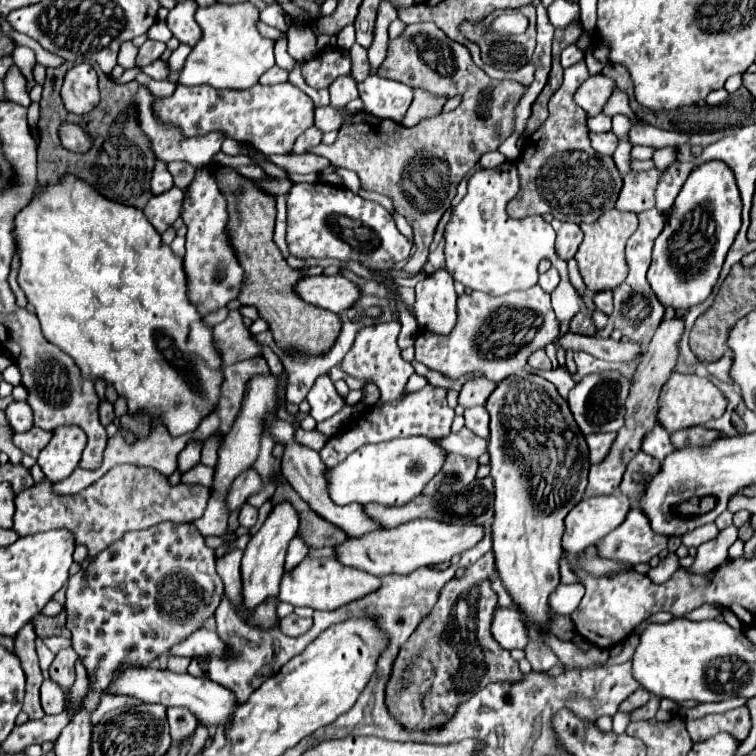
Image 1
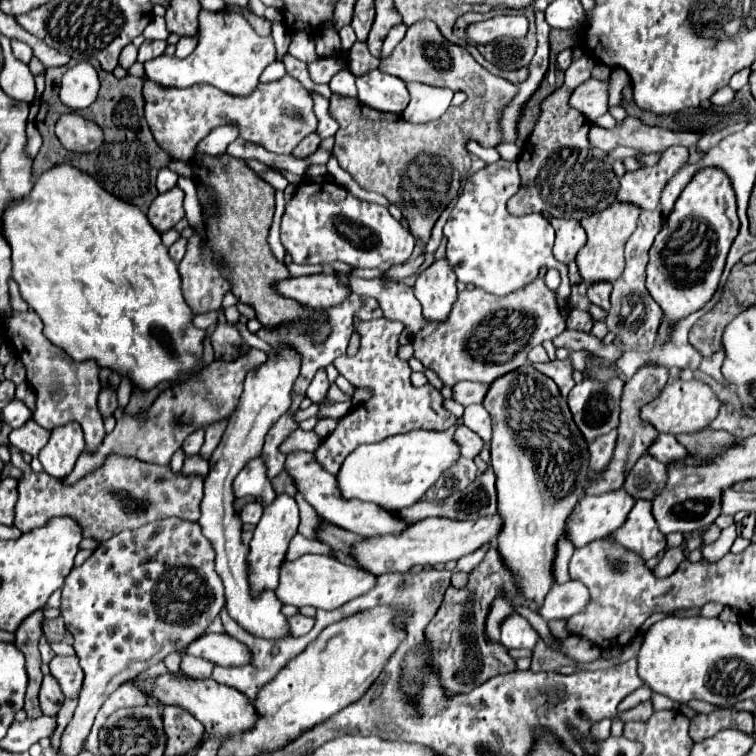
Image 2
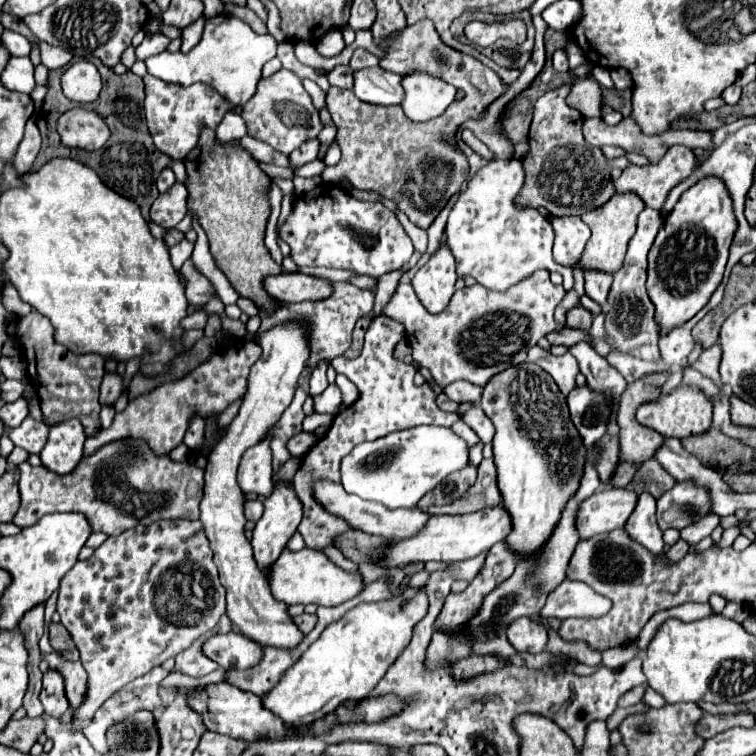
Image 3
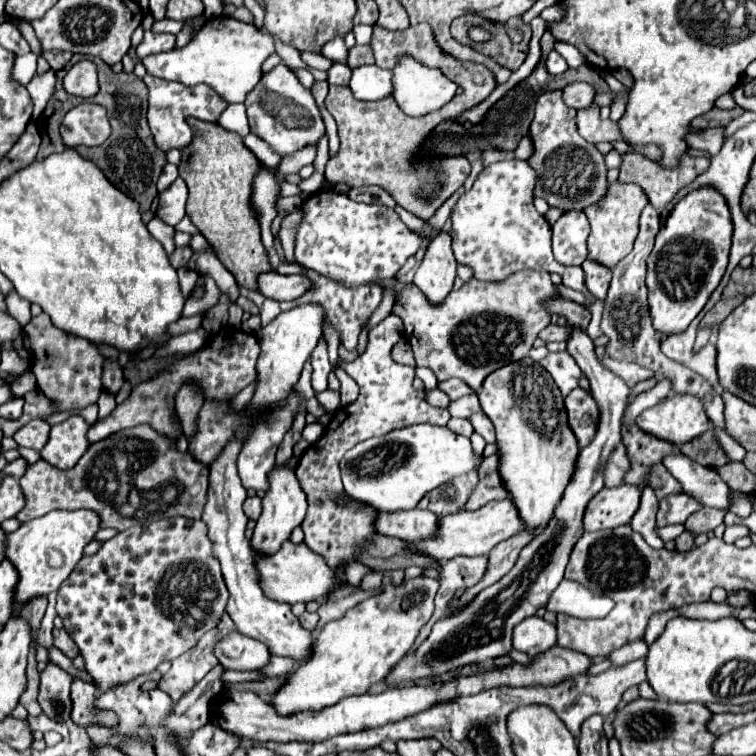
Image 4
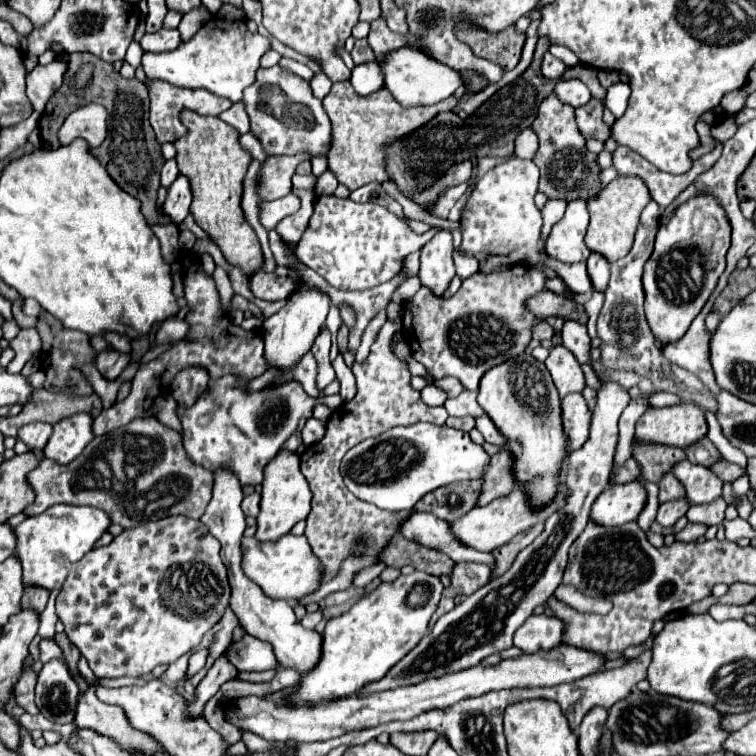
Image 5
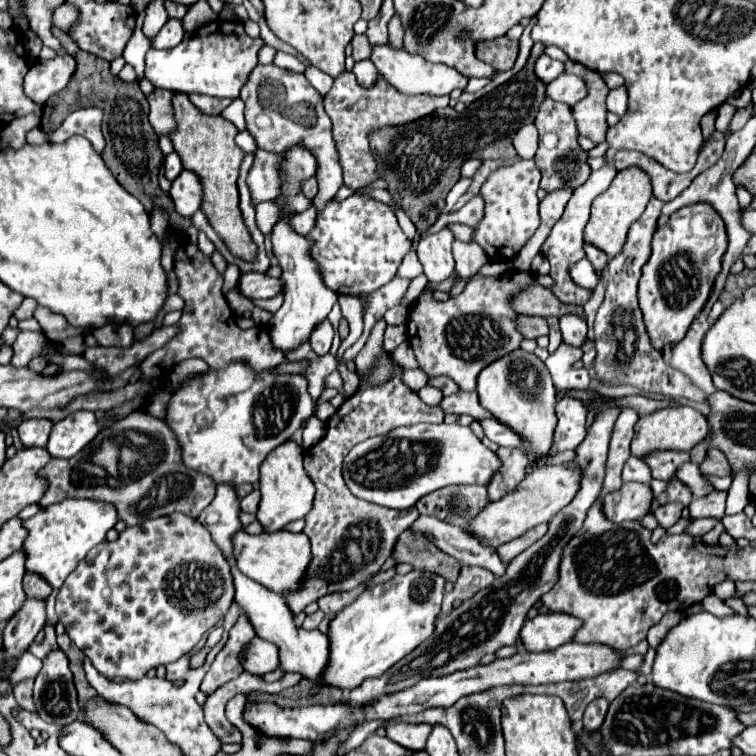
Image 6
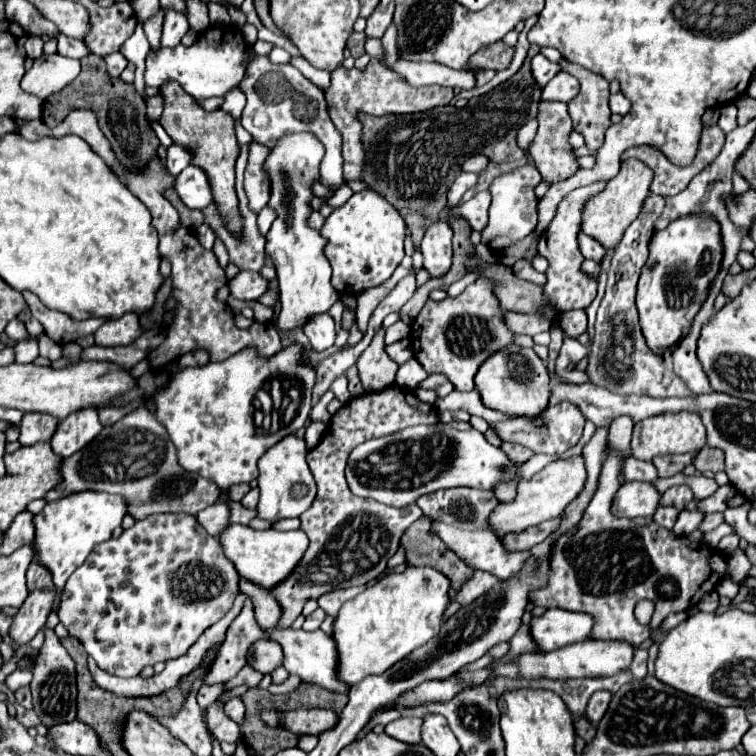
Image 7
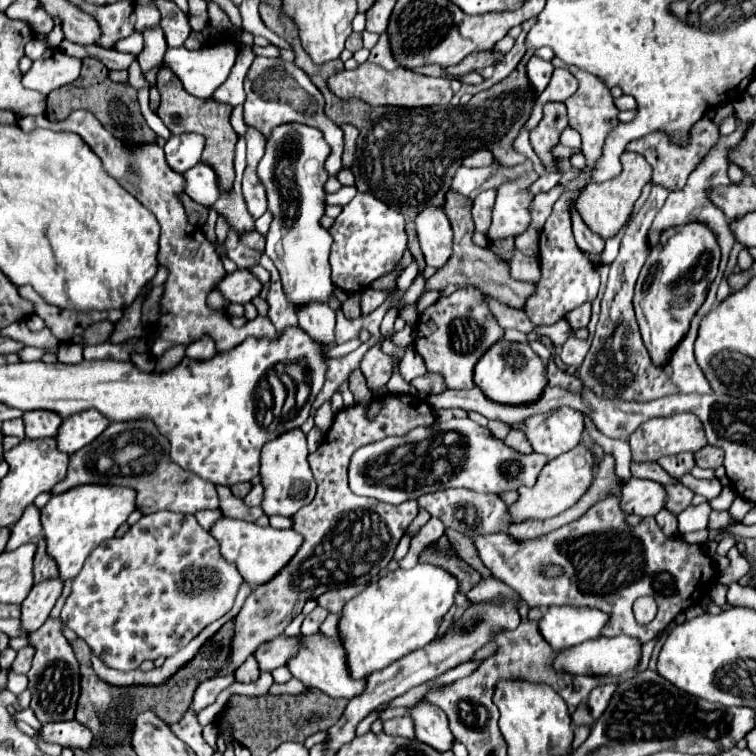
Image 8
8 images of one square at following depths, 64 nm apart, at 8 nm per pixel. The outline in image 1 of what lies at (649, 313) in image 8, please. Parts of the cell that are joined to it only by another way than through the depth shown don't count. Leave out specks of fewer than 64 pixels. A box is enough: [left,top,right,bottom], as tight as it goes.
[648,160,740,312]

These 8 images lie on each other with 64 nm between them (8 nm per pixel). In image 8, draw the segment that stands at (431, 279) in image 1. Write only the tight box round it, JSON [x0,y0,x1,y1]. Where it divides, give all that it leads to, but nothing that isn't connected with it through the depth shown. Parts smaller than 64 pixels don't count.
[416,206,452,268]

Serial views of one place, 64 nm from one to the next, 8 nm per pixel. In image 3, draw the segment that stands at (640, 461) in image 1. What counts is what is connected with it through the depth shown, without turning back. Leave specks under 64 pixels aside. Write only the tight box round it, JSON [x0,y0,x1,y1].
[630,458,674,498]

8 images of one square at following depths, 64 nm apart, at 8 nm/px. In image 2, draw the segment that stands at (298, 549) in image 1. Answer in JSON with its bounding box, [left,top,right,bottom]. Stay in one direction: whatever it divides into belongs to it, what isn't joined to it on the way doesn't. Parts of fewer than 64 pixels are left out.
[286,534,330,560]

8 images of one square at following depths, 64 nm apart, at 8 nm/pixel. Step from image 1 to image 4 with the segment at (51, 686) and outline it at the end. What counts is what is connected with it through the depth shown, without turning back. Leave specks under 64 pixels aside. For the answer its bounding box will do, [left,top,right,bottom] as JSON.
[38,664,72,722]

